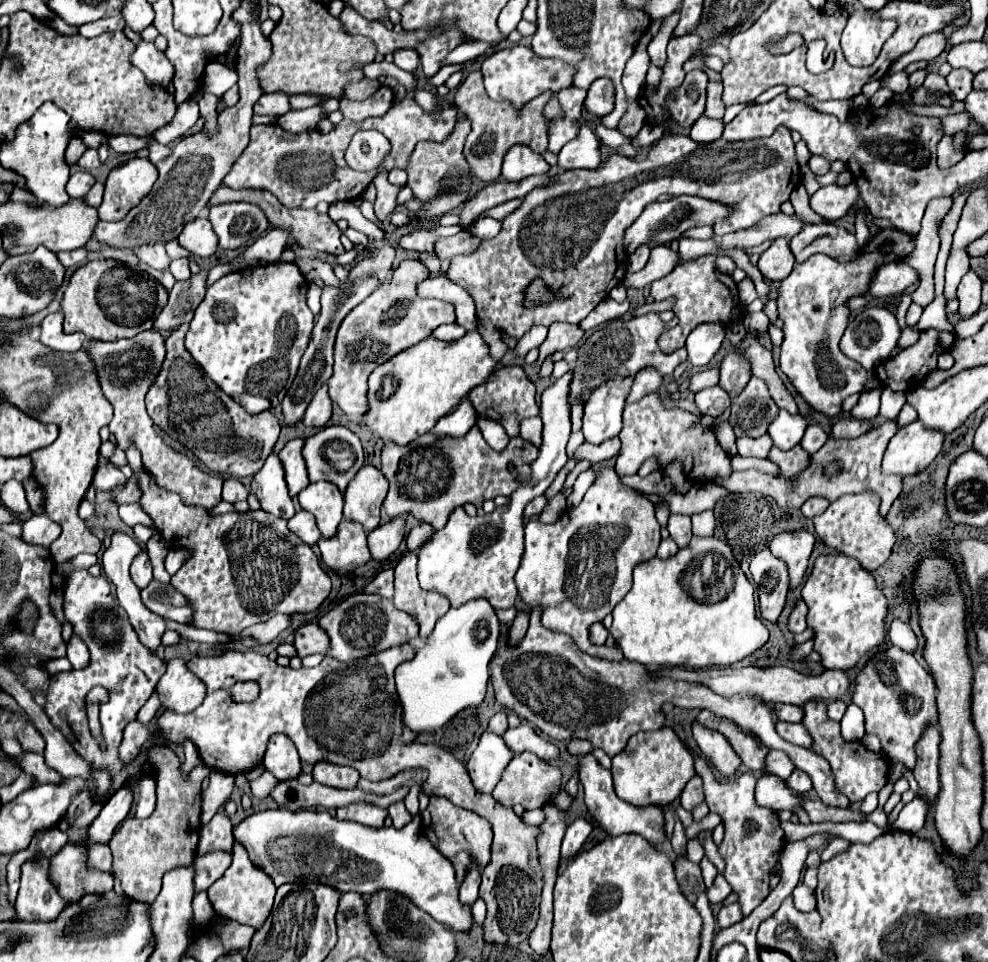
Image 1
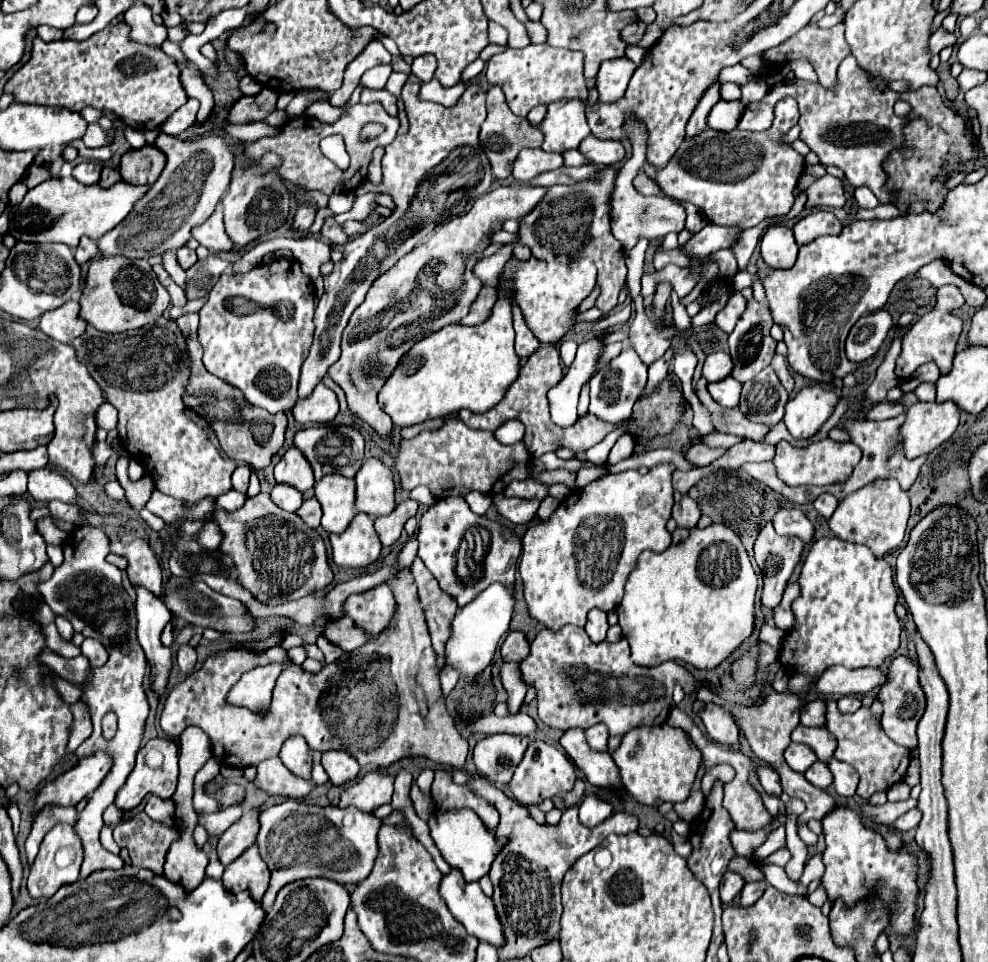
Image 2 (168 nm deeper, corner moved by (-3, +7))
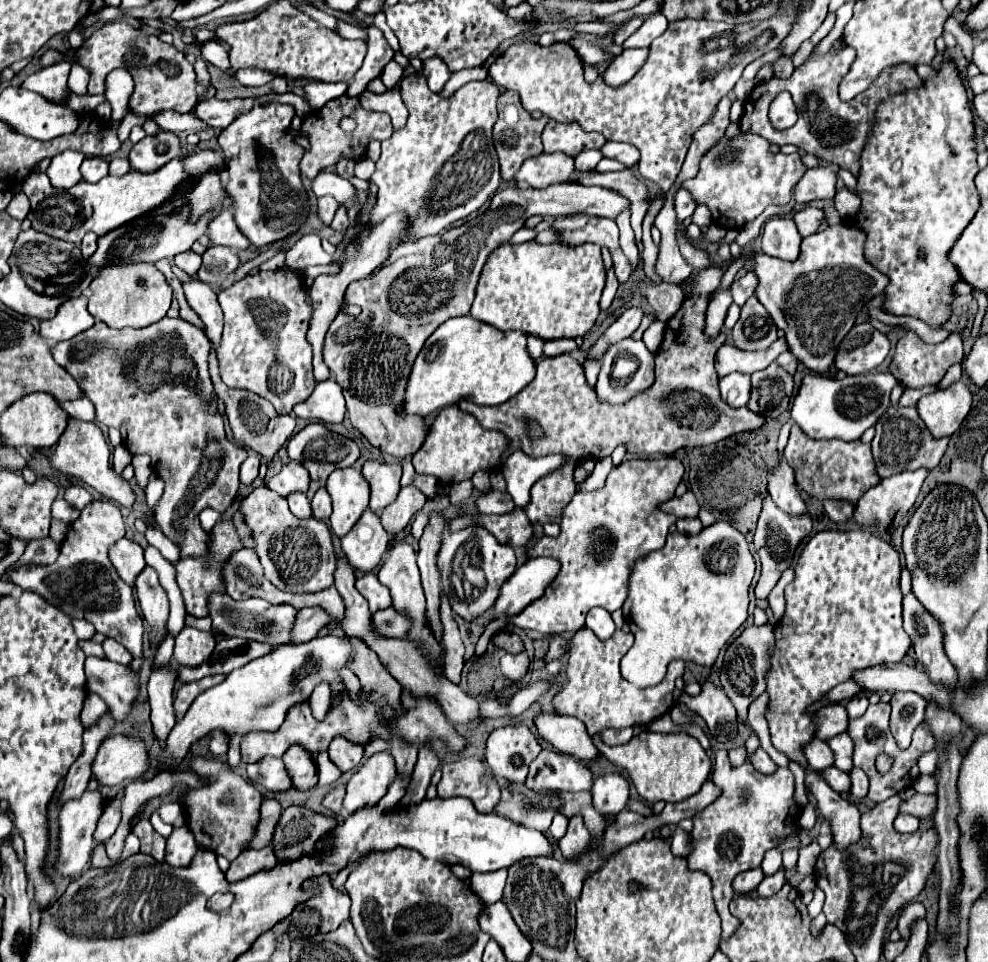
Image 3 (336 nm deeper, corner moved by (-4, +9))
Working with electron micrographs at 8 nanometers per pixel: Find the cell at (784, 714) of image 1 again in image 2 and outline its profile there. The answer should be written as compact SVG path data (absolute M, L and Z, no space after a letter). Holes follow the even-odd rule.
M820 699L804 703L802 713L800 713L800 723L806 727L822 727L826 721L824 711L826 711L826 707L824 707L824 701L820 701Z

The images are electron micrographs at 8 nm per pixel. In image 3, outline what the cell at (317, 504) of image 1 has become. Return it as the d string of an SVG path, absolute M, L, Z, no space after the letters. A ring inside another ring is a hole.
M335 469L327 479L327 491L333 499L333 513L329 517L331 531L343 537L369 505L369 483L359 469Z

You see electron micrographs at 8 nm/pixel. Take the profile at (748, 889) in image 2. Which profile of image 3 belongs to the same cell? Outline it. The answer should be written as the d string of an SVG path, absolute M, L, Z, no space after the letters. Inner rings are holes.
M781 867L779 873L775 873L775 875L771 875L771 877L765 877L765 879L759 883L757 893L759 893L759 897L771 897L771 895L775 895L777 891L781 891L781 887L783 887L785 883L787 883L787 879L785 879L785 867Z

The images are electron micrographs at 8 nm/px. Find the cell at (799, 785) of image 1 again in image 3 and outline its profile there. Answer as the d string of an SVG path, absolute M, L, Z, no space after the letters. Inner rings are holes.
M831 767L827 771L823 771L823 777L827 779L827 783L837 791L837 793L849 793L851 789L851 777L845 771L839 771L837 767Z

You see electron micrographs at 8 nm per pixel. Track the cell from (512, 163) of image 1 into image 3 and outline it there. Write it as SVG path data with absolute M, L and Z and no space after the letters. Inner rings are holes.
M541 153L537 157L527 159L517 173L517 181L525 181L529 187L545 189L549 185L567 183L571 173L575 171L573 159L563 153Z

